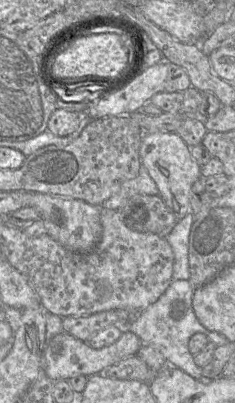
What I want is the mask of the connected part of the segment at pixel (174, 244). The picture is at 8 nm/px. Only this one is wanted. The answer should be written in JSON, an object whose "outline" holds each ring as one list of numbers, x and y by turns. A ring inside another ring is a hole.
{"outline":[[189,212,183,219,177,221,172,231,165,237,174,253,174,280,190,278,189,236,194,221,194,215]]}

